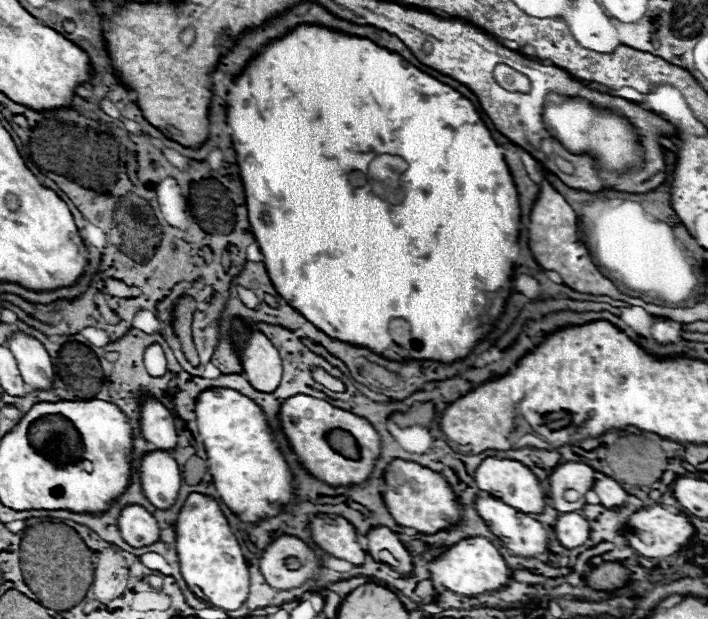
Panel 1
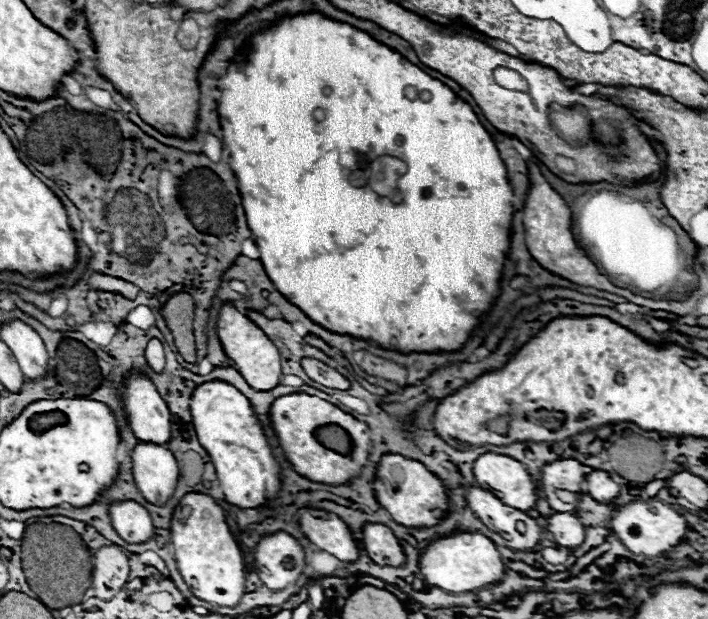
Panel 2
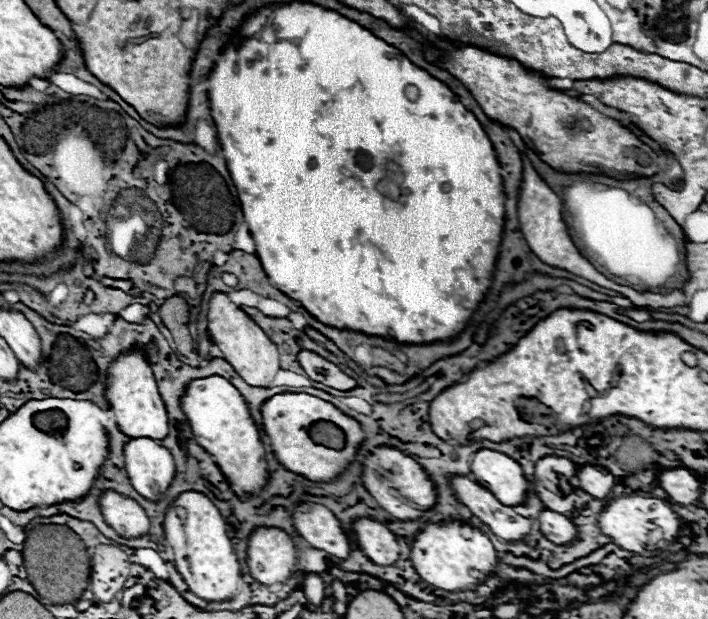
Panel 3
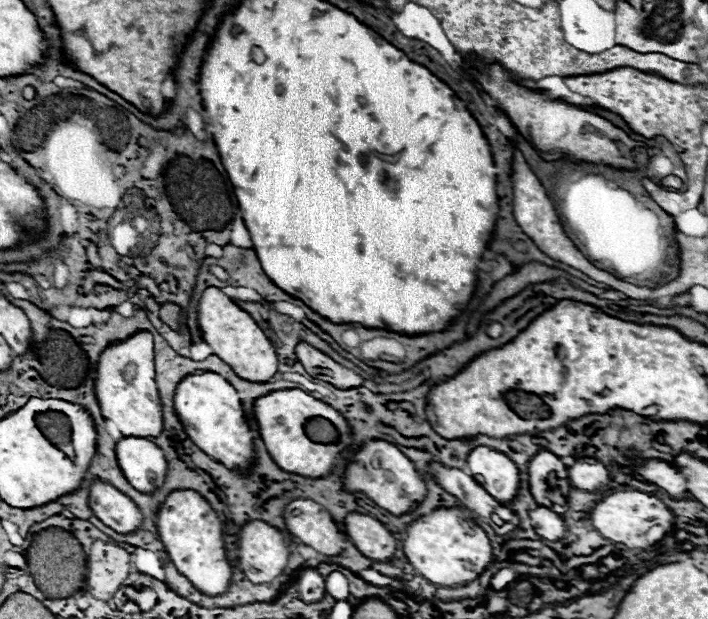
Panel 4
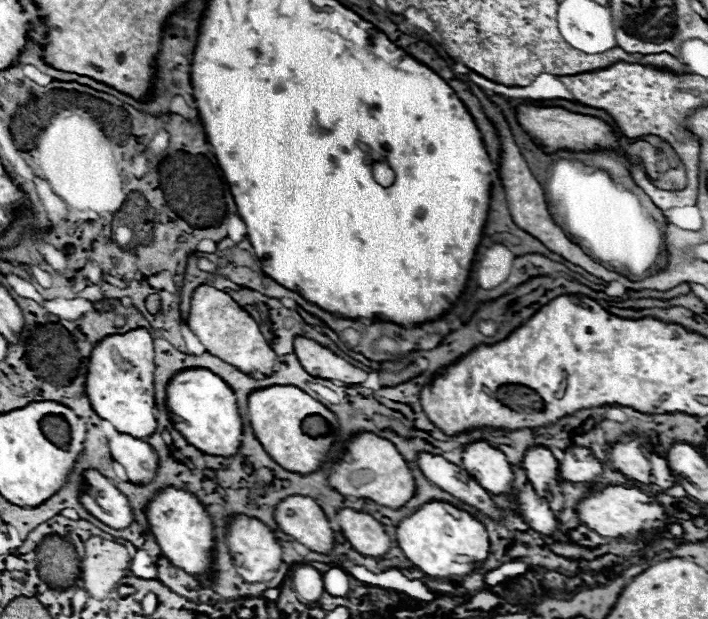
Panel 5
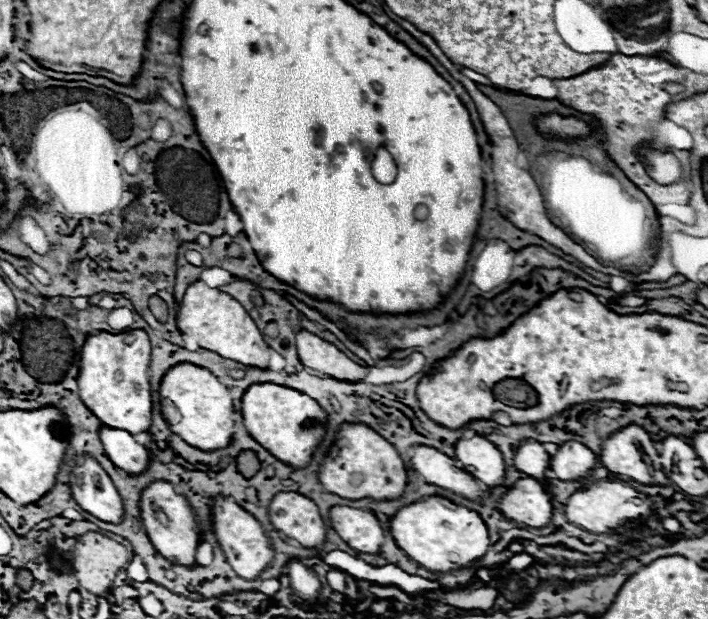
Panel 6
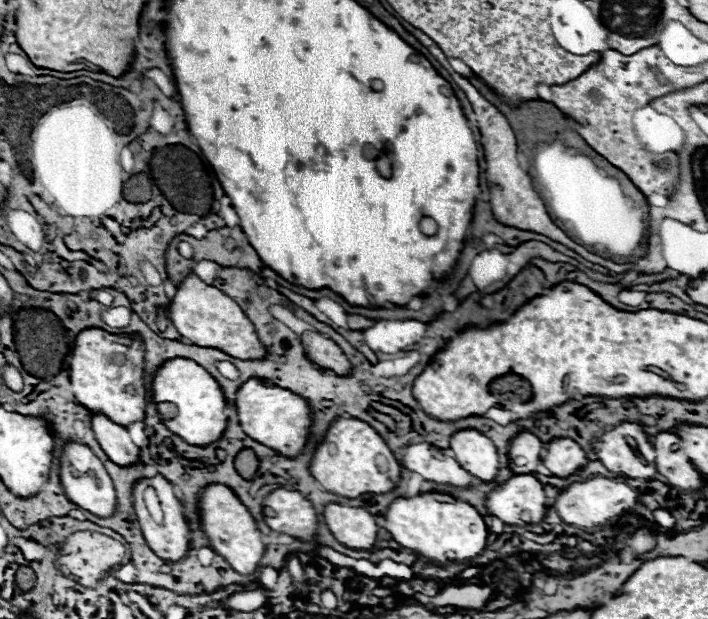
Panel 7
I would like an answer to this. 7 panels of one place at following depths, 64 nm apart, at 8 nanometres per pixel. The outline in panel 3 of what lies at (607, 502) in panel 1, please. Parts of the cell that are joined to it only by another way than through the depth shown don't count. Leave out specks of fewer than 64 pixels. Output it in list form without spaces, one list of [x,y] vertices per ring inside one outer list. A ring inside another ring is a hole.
[[[578,466],[578,482],[582,490],[598,500],[604,500],[614,488],[614,476],[604,466]]]

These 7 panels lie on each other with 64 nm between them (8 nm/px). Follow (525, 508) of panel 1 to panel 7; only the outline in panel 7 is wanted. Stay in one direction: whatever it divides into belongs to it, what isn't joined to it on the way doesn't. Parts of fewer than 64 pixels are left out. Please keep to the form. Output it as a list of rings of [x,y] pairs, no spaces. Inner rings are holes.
[[[478,430],[456,432],[450,440],[450,450],[454,452],[456,462],[472,476],[484,482],[492,482],[498,476],[498,450],[492,440]]]

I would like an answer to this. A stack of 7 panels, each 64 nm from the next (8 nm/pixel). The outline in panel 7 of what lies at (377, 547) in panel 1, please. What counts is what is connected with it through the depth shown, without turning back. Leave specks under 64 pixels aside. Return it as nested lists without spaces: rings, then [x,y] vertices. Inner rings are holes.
[[[328,504],[324,508],[324,522],[336,540],[354,550],[372,550],[378,538],[378,524],[364,508],[342,504]]]

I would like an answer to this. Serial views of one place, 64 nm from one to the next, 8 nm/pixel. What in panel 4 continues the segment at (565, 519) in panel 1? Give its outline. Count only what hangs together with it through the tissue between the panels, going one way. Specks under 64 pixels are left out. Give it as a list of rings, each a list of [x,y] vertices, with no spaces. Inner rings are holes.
[[[538,506],[534,512],[532,512],[532,522],[534,522],[534,528],[536,532],[546,538],[546,540],[552,540],[552,542],[558,542],[564,538],[566,534],[566,522],[560,514],[544,508],[544,506]]]

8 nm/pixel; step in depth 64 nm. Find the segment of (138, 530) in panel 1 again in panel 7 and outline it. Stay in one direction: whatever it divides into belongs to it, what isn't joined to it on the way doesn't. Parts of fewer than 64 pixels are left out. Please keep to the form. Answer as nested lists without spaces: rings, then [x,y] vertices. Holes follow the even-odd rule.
[[[70,442],[62,448],[60,476],[62,476],[62,486],[64,486],[66,496],[72,498],[72,502],[78,504],[82,510],[88,510],[100,518],[114,516],[118,502],[116,502],[116,490],[114,490],[112,478],[108,476],[106,468],[102,466],[102,462],[94,456],[94,452],[88,446]]]

